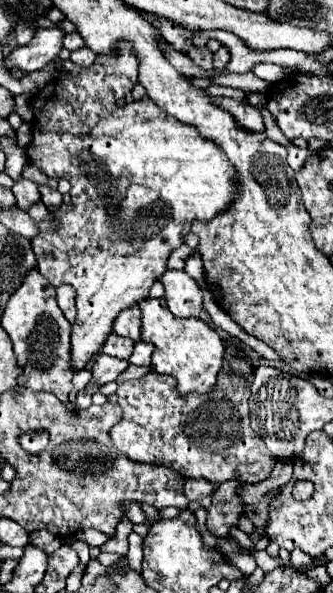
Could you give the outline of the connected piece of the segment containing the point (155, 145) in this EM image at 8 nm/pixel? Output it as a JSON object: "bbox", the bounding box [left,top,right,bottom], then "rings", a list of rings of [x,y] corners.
{"bbox":[27,47,239,371],"rings":[[[121,47],[121,55],[105,55],[105,57],[97,57],[95,63],[91,67],[79,67],[71,61],[61,61],[55,59],[55,65],[63,67],[67,71],[67,75],[59,75],[49,83],[49,93],[51,97],[47,101],[39,101],[41,107],[37,107],[35,113],[35,123],[33,123],[33,141],[27,147],[27,155],[31,159],[33,165],[37,165],[39,169],[43,169],[49,177],[53,179],[67,179],[71,183],[71,201],[62,203],[55,210],[50,210],[49,221],[57,221],[59,227],[39,227],[39,235],[33,237],[33,251],[39,263],[39,273],[55,287],[67,283],[73,285],[77,289],[77,317],[75,323],[71,325],[71,359],[73,359],[73,371],[81,371],[87,367],[87,363],[93,359],[95,353],[99,353],[99,349],[103,347],[107,335],[113,331],[113,321],[115,317],[123,311],[129,309],[133,305],[137,305],[139,301],[143,301],[149,295],[151,285],[167,271],[167,259],[171,255],[171,251],[175,251],[179,245],[185,243],[187,233],[191,231],[193,221],[209,221],[215,215],[221,215],[221,211],[227,211],[237,195],[237,185],[239,185],[239,177],[235,167],[229,163],[227,155],[211,141],[205,139],[193,125],[183,125],[181,121],[173,119],[171,115],[165,115],[165,111],[161,111],[161,107],[157,107],[149,97],[143,97],[139,101],[131,101],[125,105],[117,105],[119,99],[127,97],[133,89],[133,85],[137,83],[137,55],[133,55],[133,51],[129,51],[129,47]]]}

